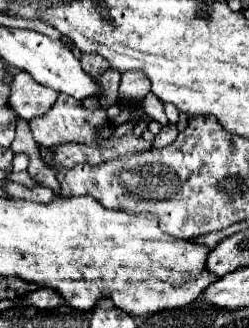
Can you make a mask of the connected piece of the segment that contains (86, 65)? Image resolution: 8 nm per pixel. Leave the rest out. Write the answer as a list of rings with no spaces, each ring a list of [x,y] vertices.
[[[81,53],[79,61],[83,63],[83,69],[87,73],[91,73],[91,77],[99,77],[101,73],[105,73],[109,69],[109,63],[97,53]]]

